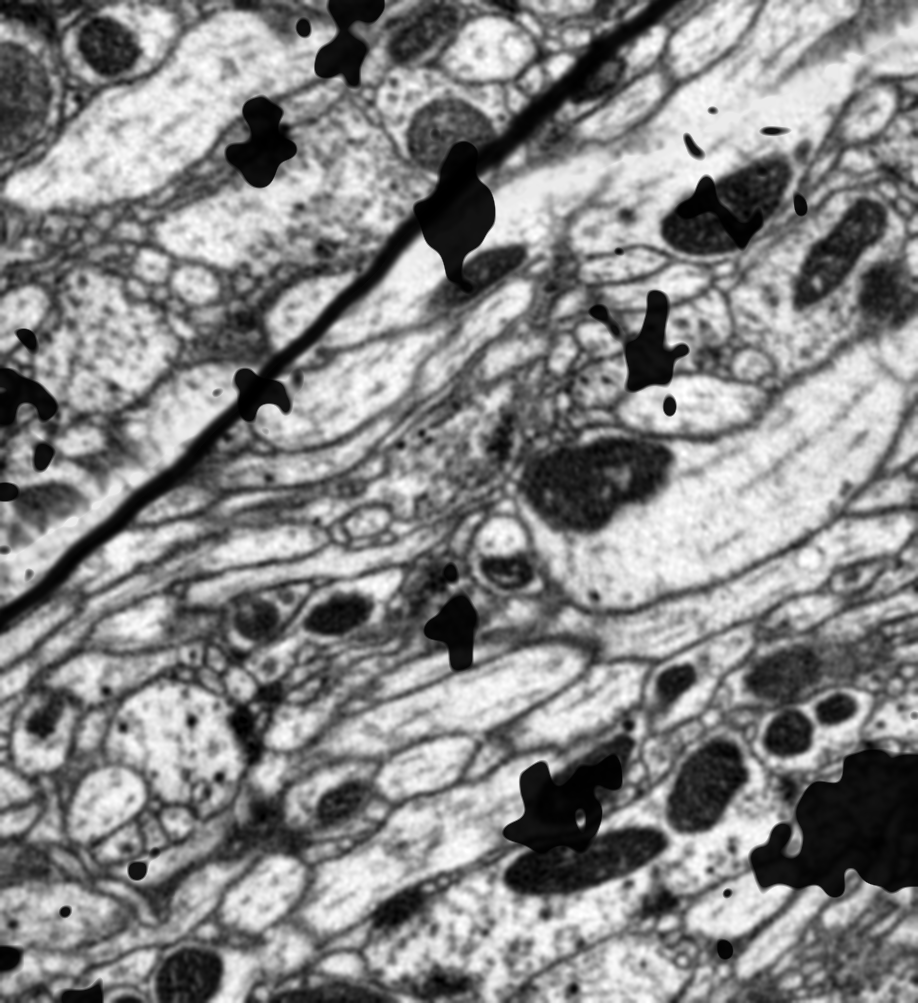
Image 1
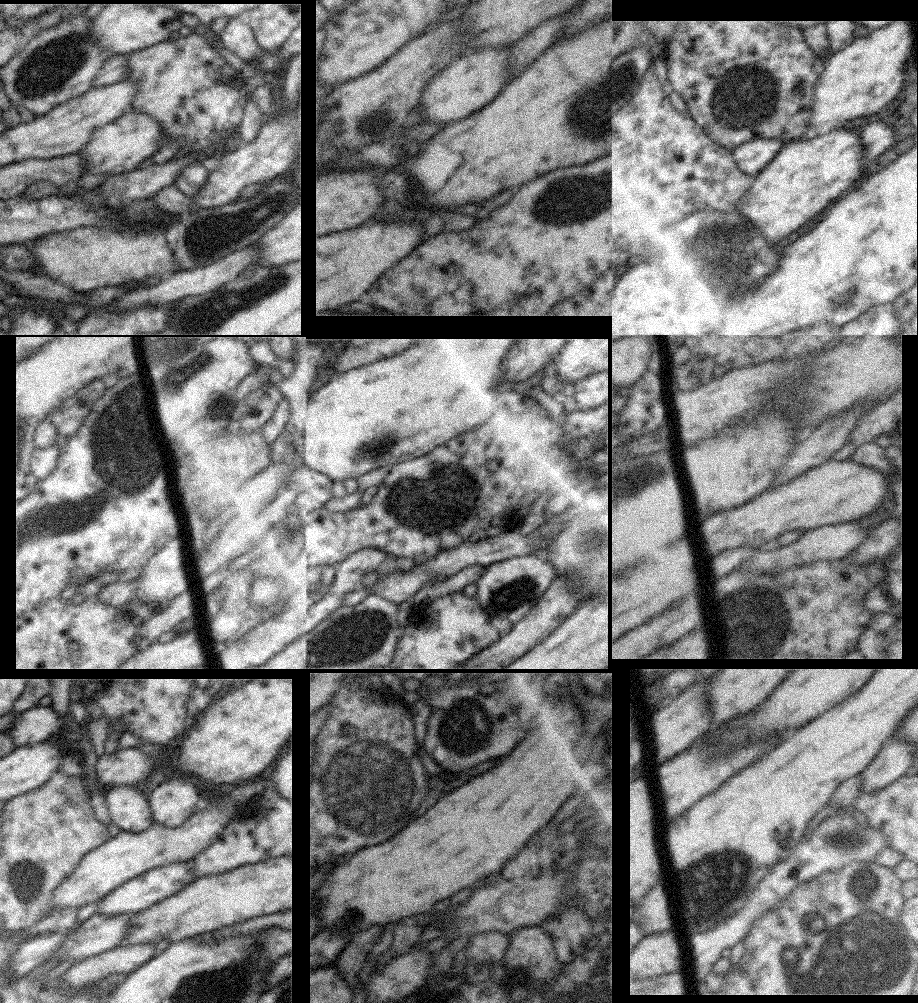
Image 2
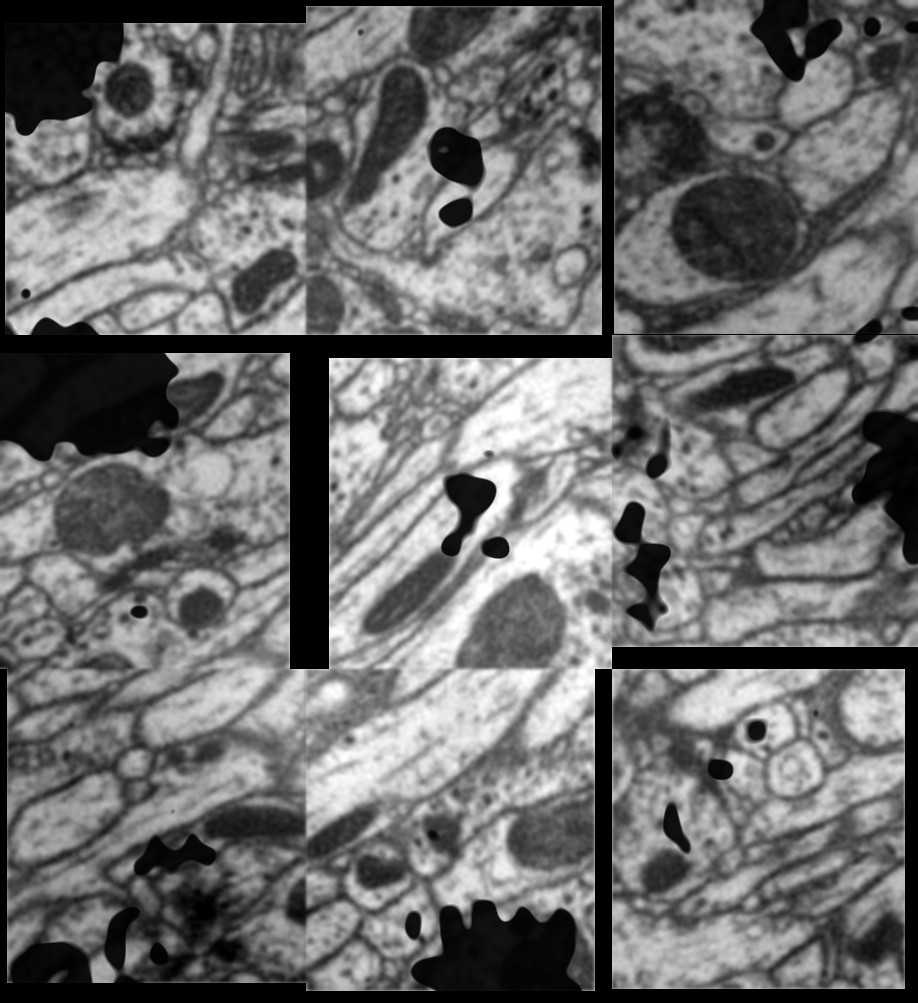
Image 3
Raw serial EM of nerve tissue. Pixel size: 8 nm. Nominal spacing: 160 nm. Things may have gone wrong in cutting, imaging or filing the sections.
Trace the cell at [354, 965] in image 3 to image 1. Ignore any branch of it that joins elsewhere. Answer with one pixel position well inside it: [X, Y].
[600, 338]

